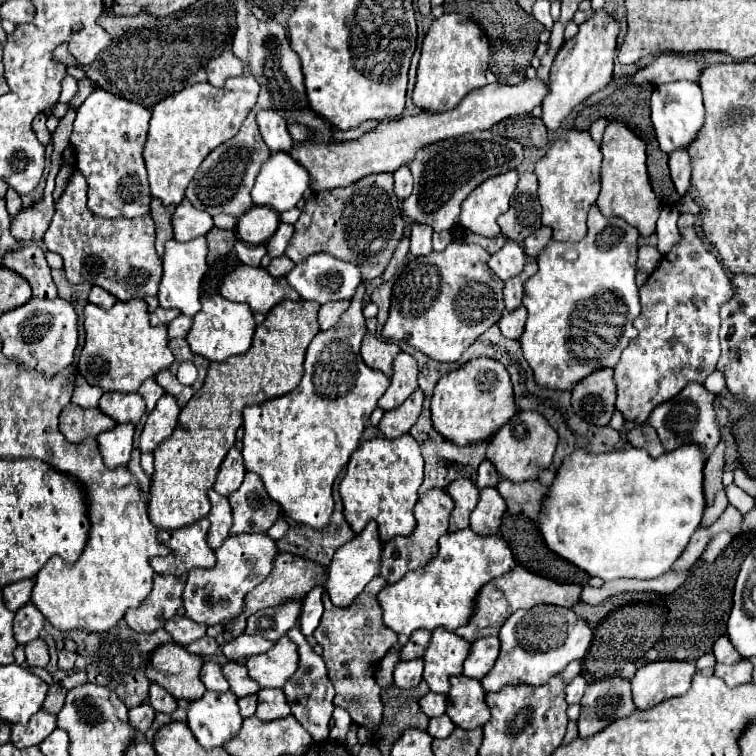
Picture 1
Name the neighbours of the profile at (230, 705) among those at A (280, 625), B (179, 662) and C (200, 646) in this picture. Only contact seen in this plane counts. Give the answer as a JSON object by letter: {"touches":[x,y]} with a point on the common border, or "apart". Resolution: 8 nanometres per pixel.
{"A":"apart","B":{"touches":[199,698]},"C":"apart"}

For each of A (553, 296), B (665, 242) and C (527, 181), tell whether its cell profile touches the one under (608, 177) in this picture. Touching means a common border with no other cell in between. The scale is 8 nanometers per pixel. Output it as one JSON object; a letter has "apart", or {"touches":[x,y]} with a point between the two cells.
{"A":{"touches":[598,195]},"B":{"touches":[657,218]},"C":"apart"}

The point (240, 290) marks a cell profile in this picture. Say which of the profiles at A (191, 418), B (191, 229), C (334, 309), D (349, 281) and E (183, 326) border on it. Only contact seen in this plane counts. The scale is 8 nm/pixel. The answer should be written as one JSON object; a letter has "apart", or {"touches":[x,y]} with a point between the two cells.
{"A":{"touches":[282,302]},"B":"apart","C":"apart","D":{"touches":[292,287]},"E":"apart"}

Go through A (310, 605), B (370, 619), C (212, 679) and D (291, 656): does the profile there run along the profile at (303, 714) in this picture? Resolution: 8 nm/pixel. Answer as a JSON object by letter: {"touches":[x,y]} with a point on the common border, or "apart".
{"A":{"touches":[299,629]},"B":{"touches":[329,680]},"C":"apart","D":{"touches":[297,660]}}

